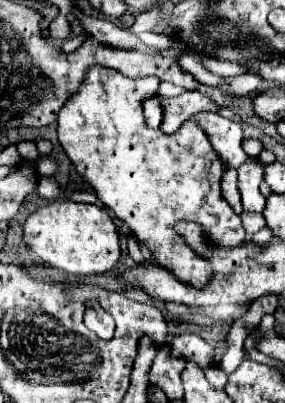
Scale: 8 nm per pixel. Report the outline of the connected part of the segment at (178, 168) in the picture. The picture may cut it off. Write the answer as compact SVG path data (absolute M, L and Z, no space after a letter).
M100 65L90 67L78 93L74 93L60 109L58 139L70 161L78 165L76 171L80 177L96 191L100 203L130 229L130 235L140 245L148 247L152 261L158 261L162 269L170 269L178 281L186 281L186 285L198 285L198 289L202 289L202 285L210 281L212 267L176 233L176 225L180 221L202 225L210 247L240 247L246 243L246 233L242 229L240 217L230 209L220 193L220 177L226 171L226 163L218 157L218 153L214 153L210 141L206 141L206 133L202 133L202 129L198 129L192 119L182 123L180 129L172 135L152 131L144 123L142 105L146 99L150 99L150 91L156 91L158 85L158 77L128 79L114 69L104 69Z

